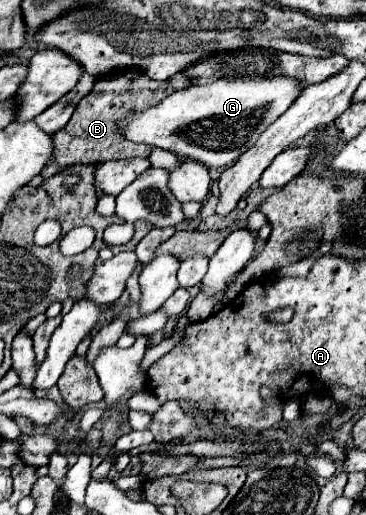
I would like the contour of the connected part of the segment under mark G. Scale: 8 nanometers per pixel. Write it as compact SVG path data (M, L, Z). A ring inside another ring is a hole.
M288 76L216 80L204 86L194 84L170 94L146 112L130 114L120 126L124 136L132 142L160 146L178 156L202 162L208 168L224 168L238 160L260 134L292 106L302 90L300 80L288 80Z

